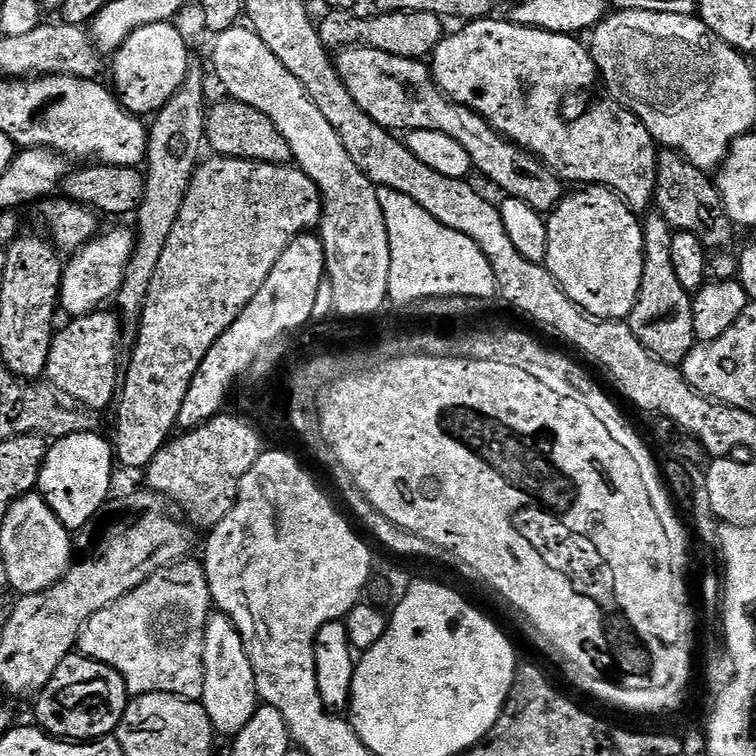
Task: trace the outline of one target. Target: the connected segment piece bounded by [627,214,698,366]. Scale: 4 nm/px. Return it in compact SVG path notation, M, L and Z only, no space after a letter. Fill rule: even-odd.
M652 214L643 221L644 230L644 269L638 290L636 305L627 323L641 340L649 354L668 364L679 365L688 357L690 349L698 341L694 330L692 313L693 297L681 279L681 273L672 260L672 240L674 231L659 214Z

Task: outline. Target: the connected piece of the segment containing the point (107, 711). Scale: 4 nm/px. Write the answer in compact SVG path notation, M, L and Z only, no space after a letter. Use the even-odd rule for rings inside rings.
M73 654L58 666L52 681L39 693L35 723L50 736L69 742L91 742L111 737L128 709L130 693L122 674L88 656Z

